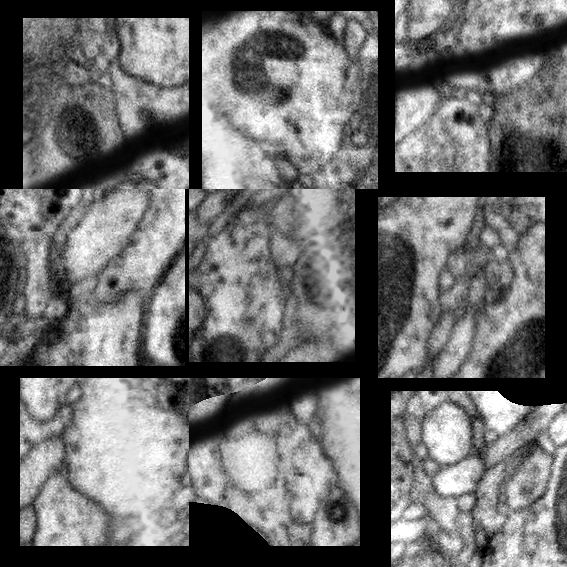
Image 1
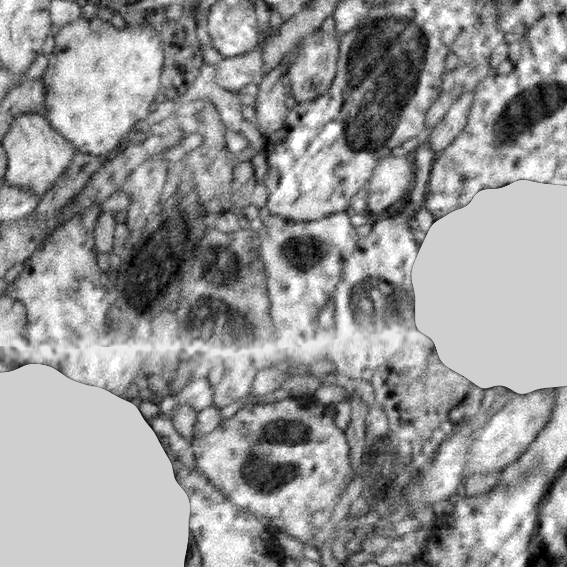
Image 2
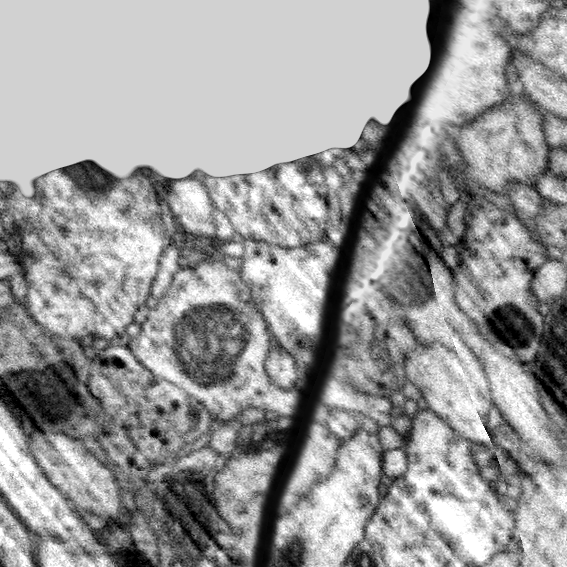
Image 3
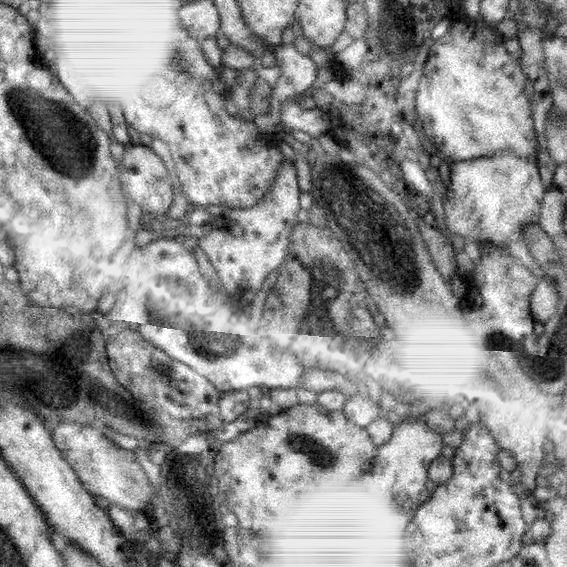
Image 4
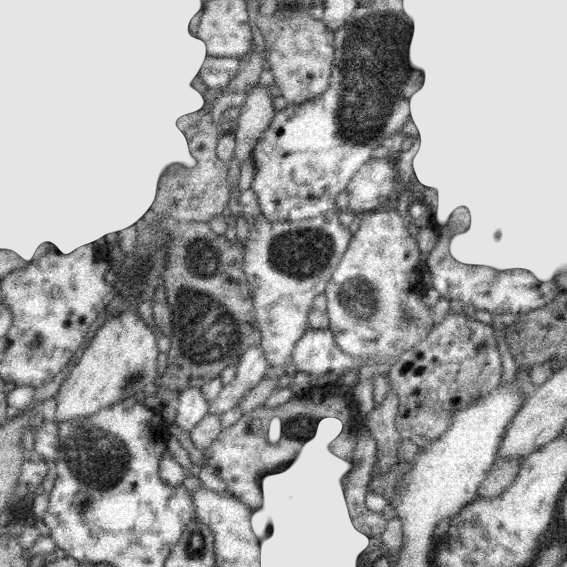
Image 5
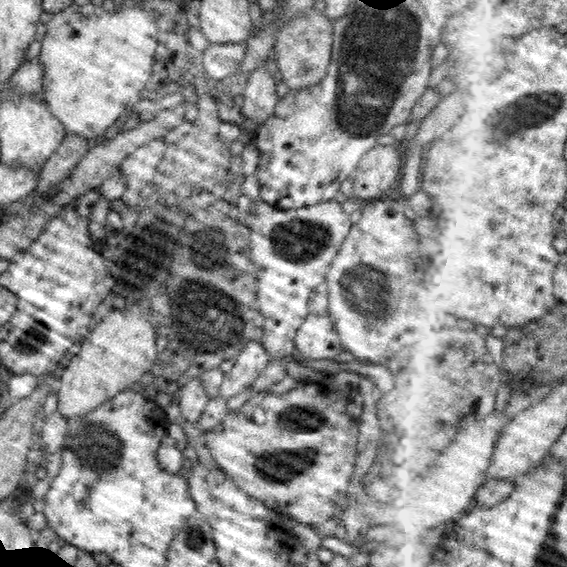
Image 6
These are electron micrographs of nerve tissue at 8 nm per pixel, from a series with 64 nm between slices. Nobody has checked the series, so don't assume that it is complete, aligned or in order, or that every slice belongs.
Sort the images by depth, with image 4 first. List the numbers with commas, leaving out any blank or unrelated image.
4, 3, 1, 2, 6, 5

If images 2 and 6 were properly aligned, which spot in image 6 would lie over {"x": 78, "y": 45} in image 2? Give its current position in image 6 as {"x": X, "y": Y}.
{"x": 69, "y": 33}

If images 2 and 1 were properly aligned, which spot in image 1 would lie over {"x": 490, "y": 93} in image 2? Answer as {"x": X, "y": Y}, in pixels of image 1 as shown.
{"x": 489, "y": 327}

